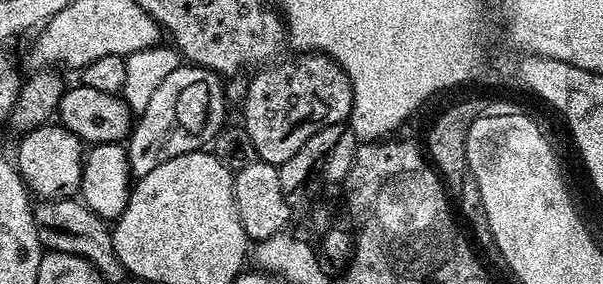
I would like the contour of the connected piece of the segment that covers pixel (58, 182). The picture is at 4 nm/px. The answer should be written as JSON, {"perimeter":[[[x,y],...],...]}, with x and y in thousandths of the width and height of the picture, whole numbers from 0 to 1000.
{"perimeter":[[[101,440],[55,447],[32,489],[36,493],[30,504],[30,613],[65,704],[113,701],[131,683],[136,655],[138,493],[128,489]]]}

